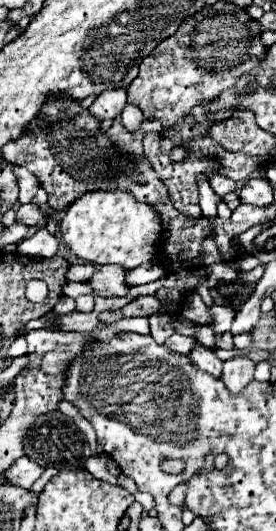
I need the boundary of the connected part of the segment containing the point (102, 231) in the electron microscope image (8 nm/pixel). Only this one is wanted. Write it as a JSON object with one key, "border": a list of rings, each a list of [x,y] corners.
{"border":[[[91,191],[73,201],[61,221],[63,243],[81,259],[93,263],[119,263],[125,269],[133,269],[155,257],[163,233],[159,213],[139,203],[129,191]]]}

